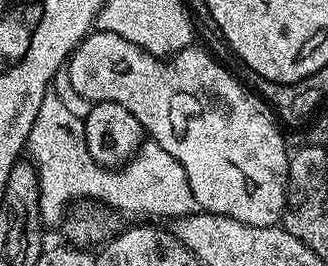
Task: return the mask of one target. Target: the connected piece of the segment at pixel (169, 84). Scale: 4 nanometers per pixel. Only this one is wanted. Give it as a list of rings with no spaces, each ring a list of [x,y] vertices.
[[[120,31],[97,32],[83,38],[67,62],[72,86],[91,103],[106,101],[127,107],[146,134],[187,171],[187,183],[191,183],[204,212],[227,215],[227,219],[239,219],[239,223],[251,223],[251,227],[278,224],[285,214],[290,150],[285,149],[285,137],[277,130],[278,122],[270,116],[268,104],[252,88],[245,89],[244,83],[232,77],[205,49],[190,47],[162,59],[123,39]]]

